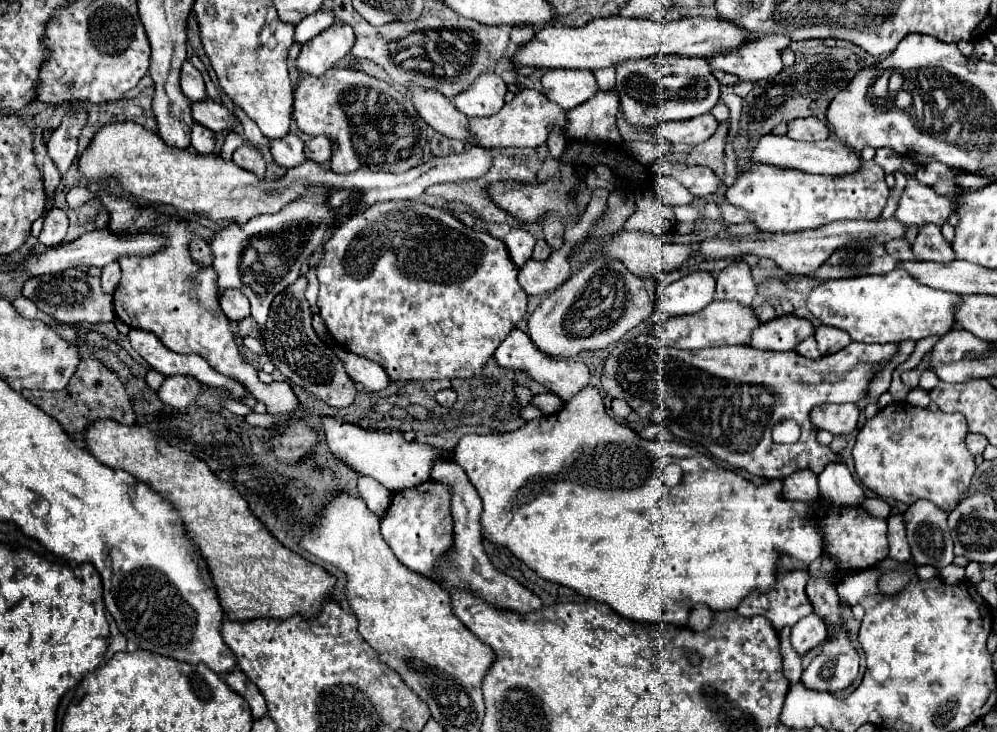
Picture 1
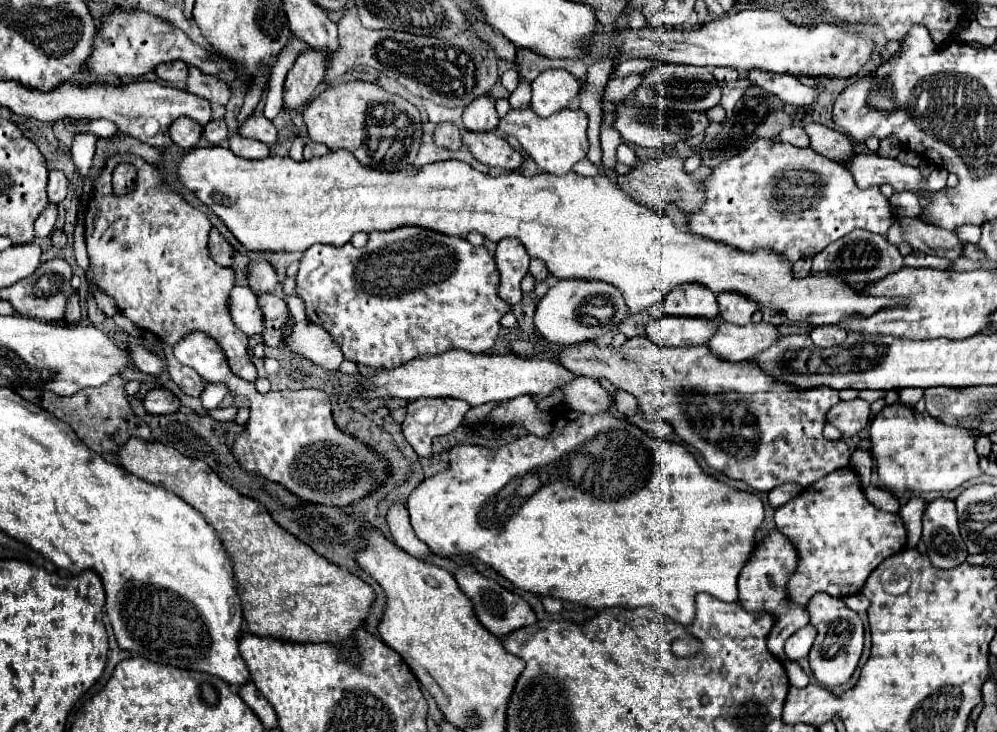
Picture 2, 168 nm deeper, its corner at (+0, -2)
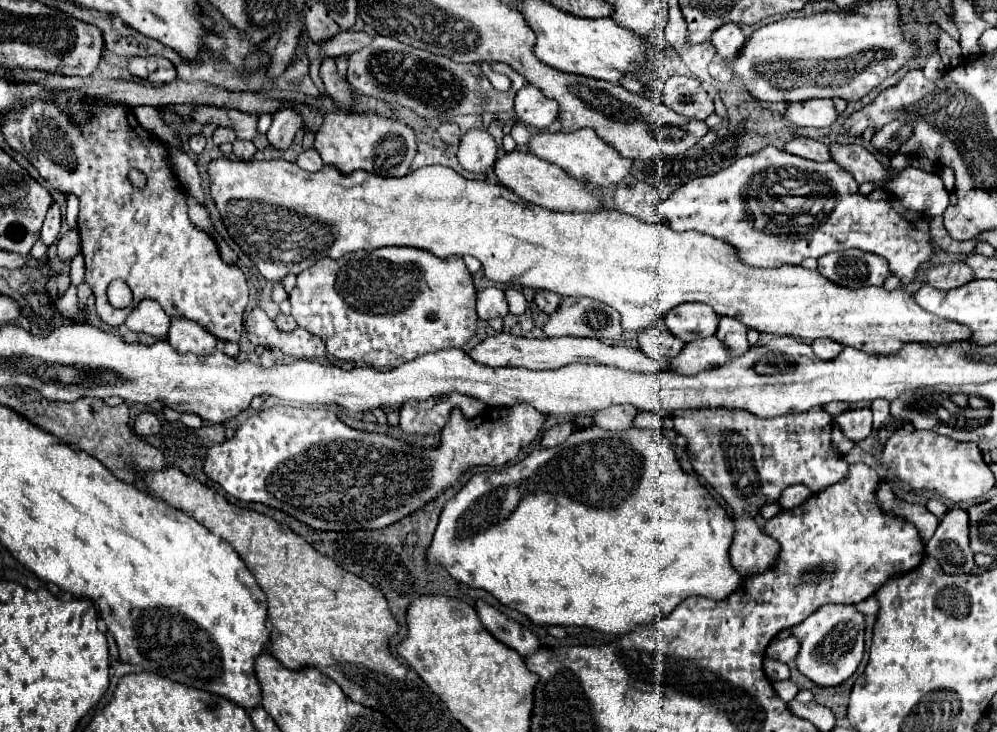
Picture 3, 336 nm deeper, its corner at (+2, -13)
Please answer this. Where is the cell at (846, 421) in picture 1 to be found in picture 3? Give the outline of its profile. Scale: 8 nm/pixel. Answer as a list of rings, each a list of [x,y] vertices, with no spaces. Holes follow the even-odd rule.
[[[870,408],[848,410],[840,414],[836,420],[840,424],[840,430],[854,442],[868,438],[872,432],[872,410]]]

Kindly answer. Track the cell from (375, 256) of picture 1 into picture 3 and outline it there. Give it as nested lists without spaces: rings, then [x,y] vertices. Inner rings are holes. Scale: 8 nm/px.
[[[406,246],[350,252],[338,260],[320,258],[298,276],[296,288],[290,292],[290,302],[298,326],[320,336],[328,354],[336,360],[350,360],[376,370],[396,368],[438,348],[464,348],[478,324],[474,280],[464,260],[458,256],[438,258],[426,250]]]

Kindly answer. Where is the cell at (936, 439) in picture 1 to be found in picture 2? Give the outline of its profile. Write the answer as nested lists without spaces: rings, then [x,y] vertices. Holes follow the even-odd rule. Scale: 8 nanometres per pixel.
[[[902,403],[886,405],[870,423],[870,457],[876,463],[880,487],[894,495],[948,493],[980,477],[974,437],[960,425],[946,425],[932,415],[918,413]]]

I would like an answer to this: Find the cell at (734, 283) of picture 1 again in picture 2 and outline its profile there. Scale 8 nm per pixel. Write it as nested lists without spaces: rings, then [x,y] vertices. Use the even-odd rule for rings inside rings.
[[[720,291],[720,295],[716,297],[720,305],[720,317],[724,321],[736,323],[736,325],[750,323],[752,313],[756,311],[756,303],[752,303],[752,299],[746,299],[736,291]]]

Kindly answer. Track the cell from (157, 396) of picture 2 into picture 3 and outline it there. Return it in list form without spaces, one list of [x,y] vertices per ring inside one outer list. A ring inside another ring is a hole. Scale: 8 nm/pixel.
[[[144,412],[140,416],[136,416],[134,420],[134,434],[136,436],[148,436],[148,434],[156,434],[160,430],[160,420],[158,416]]]

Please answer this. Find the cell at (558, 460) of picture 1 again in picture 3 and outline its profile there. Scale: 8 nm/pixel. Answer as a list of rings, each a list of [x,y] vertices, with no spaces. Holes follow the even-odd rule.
[[[600,426],[576,430],[564,444],[554,448],[534,448],[522,462],[506,466],[496,472],[472,476],[460,492],[444,506],[438,528],[426,552],[426,568],[442,566],[450,578],[460,584],[490,592],[504,606],[518,610],[538,626],[586,626],[604,634],[628,634],[636,626],[650,626],[666,618],[688,596],[706,596],[722,600],[738,588],[740,574],[730,562],[730,542],[734,536],[734,522],[726,510],[710,496],[710,492],[690,474],[686,474],[672,450],[672,442],[660,430],[630,428],[626,432],[612,432]]]

